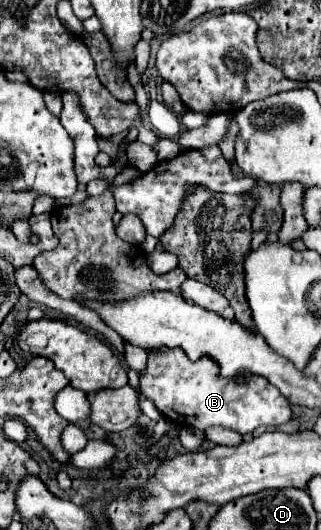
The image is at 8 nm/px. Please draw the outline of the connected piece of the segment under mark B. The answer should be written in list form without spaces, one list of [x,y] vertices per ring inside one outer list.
[[[160,349],[148,355],[148,369],[140,375],[140,387],[146,397],[150,397],[158,411],[178,421],[184,427],[196,427],[204,431],[210,425],[222,425],[238,433],[252,433],[260,425],[278,427],[290,421],[292,407],[288,399],[280,395],[264,377],[252,377],[248,385],[238,385],[236,381],[218,375],[218,367],[212,359],[200,359],[192,363],[180,349]]]

